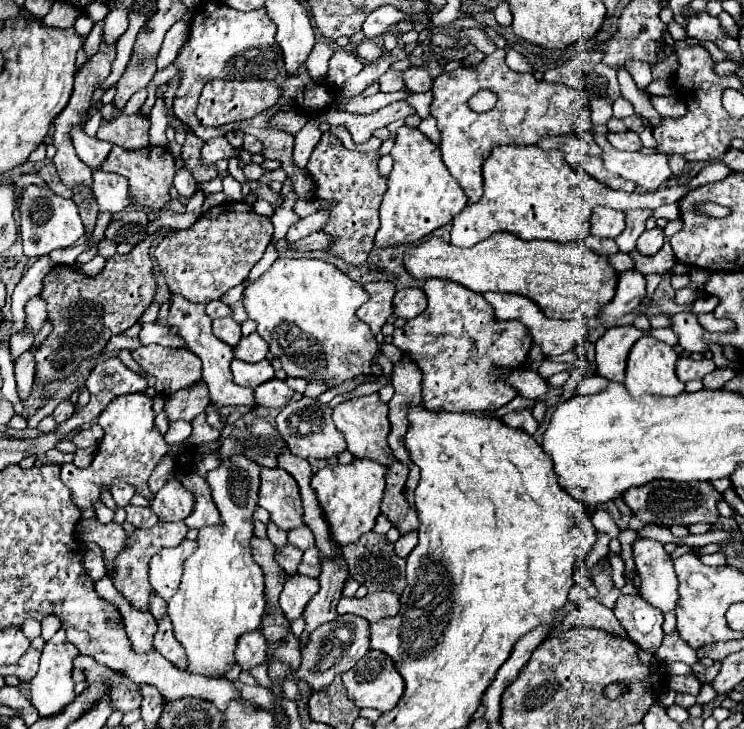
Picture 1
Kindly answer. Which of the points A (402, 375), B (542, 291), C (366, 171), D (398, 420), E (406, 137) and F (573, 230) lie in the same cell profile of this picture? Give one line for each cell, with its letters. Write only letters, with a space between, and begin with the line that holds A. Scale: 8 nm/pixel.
A D
B
C
E
F

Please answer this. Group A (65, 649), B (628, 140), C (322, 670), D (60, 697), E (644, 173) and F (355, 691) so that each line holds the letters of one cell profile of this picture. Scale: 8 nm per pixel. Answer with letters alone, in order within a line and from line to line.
A D
B
C
E
F

